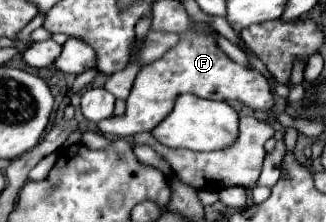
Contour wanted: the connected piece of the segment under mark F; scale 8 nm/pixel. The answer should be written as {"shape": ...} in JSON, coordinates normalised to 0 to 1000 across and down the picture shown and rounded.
{"shape":[[[610,135],[555,153],[543,207],[531,207],[500,261],[482,279],[439,297],[414,351],[402,423],[390,441],[390,505],[377,523],[347,523],[334,541],[310,541],[298,586],[322,613],[414,613],[420,595],[463,595],[506,514],[531,486],[531,459],[549,423],[598,423],[641,450],[709,450],[739,459],[770,495],[831,495],[837,432],[831,387],[813,342],[788,315],[758,315],[721,288],[666,198],[647,153],[623,153]]]}

